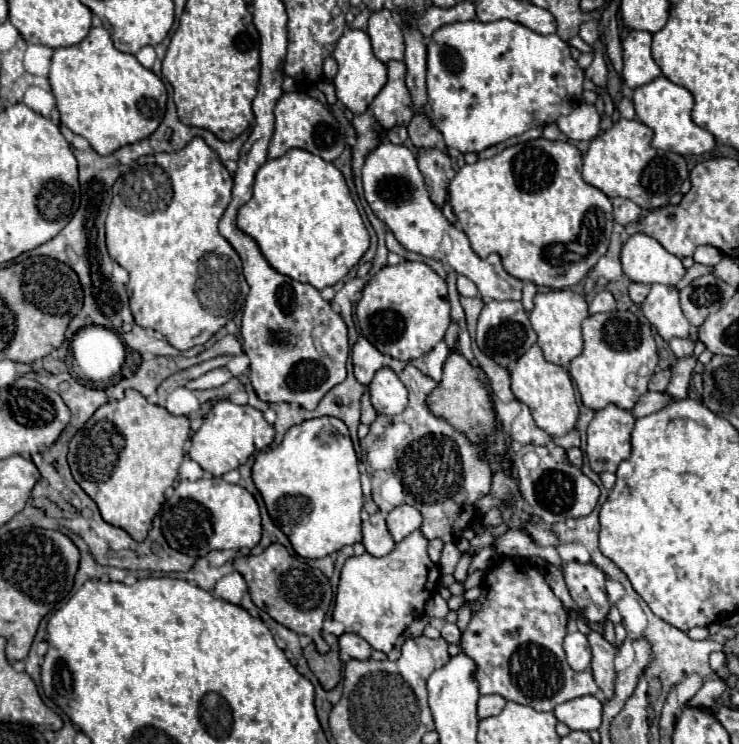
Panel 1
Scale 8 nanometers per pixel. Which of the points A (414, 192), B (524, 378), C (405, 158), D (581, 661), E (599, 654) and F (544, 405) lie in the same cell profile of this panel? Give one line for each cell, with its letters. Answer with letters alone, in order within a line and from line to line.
A C
B F
D
E

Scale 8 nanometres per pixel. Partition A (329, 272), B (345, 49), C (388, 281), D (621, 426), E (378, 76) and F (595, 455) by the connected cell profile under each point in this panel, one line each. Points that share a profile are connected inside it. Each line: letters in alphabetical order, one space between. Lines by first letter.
A
B E
C
D F

